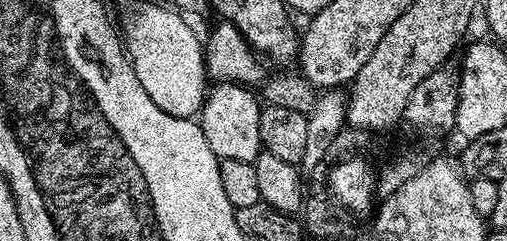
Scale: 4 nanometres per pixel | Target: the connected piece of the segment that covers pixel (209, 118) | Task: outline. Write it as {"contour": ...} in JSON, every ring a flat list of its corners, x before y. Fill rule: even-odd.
{"contour":[[234,81,217,82,207,92,200,112,200,124,204,139,208,139,208,147,212,147,212,151,220,159,255,161,258,154,263,152,260,139,262,111,263,106,253,88,237,85]]}

